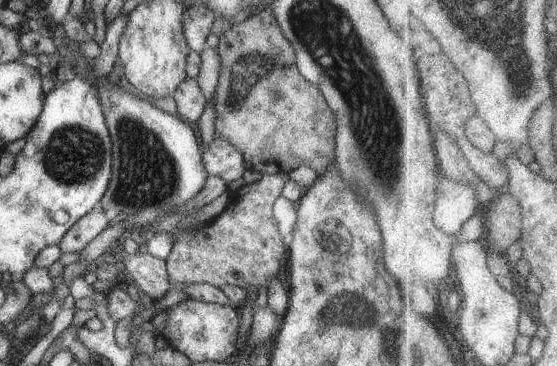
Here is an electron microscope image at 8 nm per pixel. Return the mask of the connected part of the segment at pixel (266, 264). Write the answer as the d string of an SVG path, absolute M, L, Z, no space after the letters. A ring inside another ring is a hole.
M287 173L263 174L259 182L239 188L231 206L212 222L193 232L181 232L165 260L170 288L177 284L195 283L207 283L218 289L226 284L242 289L247 286L267 288L269 280L279 274L283 258L287 258L287 248L273 218L273 206L275 200L282 197L282 190L289 180ZM212 223L217 228L211 228Z

